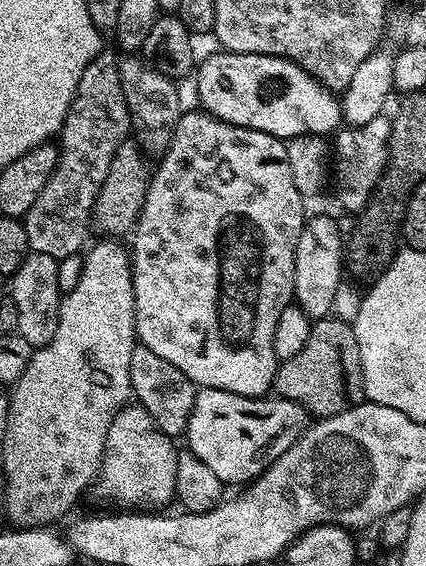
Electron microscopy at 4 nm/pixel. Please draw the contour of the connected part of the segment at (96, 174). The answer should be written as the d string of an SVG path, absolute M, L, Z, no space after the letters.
M103 50L88 64L80 78L58 135L57 168L22 217L31 251L63 260L77 255L85 247L85 232L95 200L111 169L116 150L129 137L132 128L118 61L117 54Z

